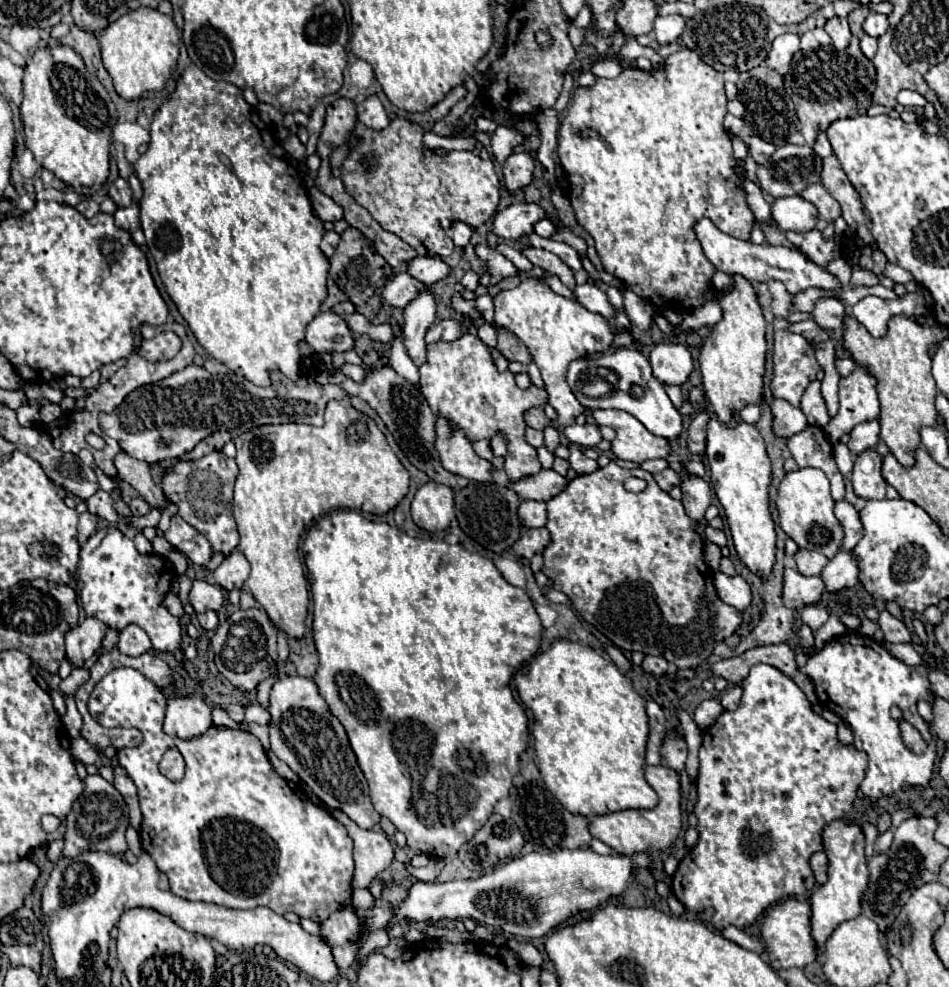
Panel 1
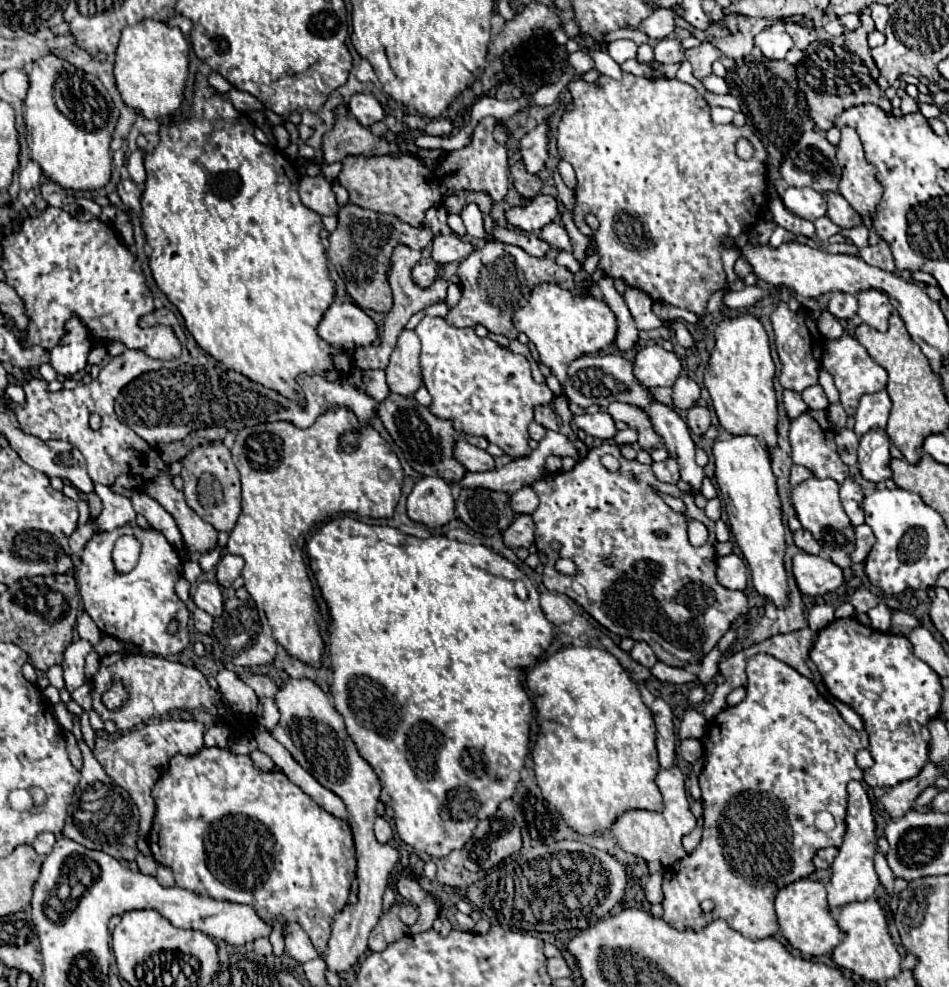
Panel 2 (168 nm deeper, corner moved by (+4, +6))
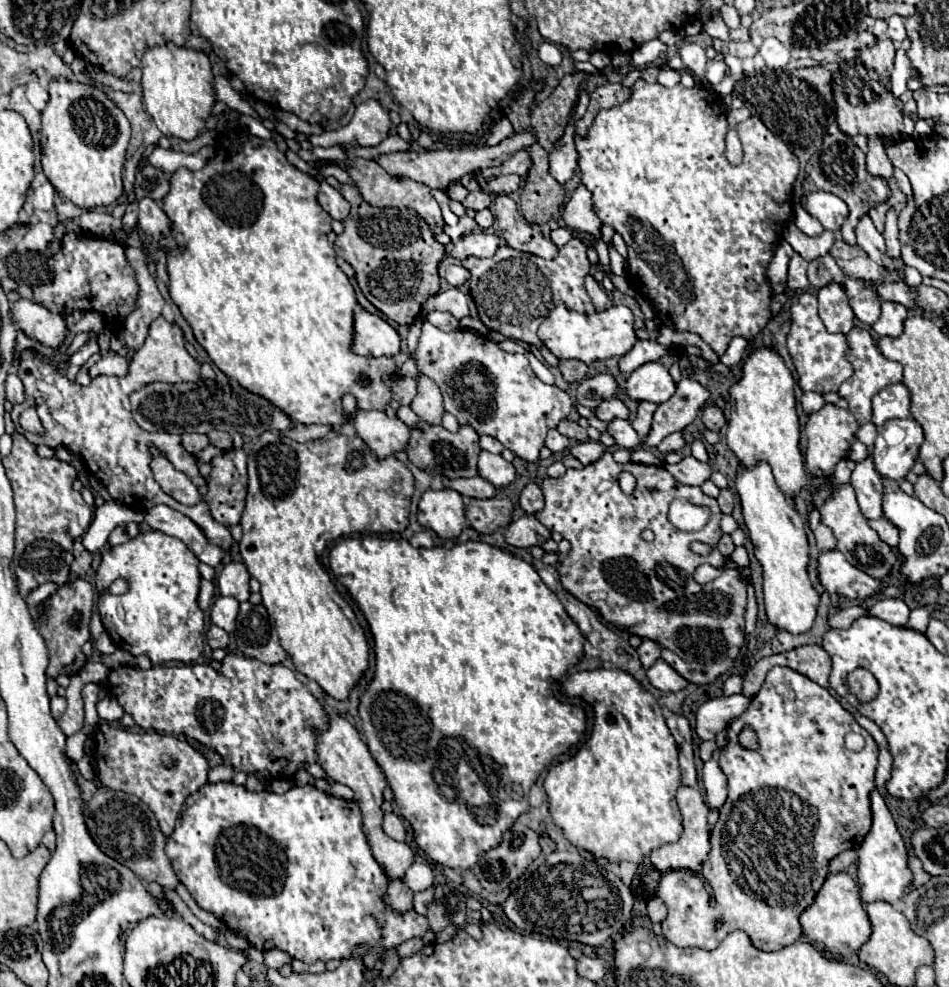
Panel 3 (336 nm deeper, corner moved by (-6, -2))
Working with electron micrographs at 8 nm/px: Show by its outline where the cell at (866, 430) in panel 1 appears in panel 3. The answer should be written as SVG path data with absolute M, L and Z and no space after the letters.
M902 382L886 386L872 398L872 422L876 426L896 418L910 418L910 394Z

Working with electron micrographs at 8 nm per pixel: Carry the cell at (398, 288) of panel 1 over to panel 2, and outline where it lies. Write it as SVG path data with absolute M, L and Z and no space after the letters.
M420 262L414 270L412 270L412 278L416 284L420 286L430 286L436 280L438 274L438 266L436 262Z

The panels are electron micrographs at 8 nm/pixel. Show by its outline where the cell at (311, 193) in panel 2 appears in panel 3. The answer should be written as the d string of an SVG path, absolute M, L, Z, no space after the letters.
M322 182L320 184L320 190L318 190L318 196L316 196L318 204L334 218L334 220L346 220L348 218L348 212L350 212L350 206L348 202L344 200L344 196L334 190L328 182Z

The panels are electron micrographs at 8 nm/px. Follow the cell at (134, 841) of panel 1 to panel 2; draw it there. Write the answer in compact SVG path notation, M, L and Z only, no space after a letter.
M138 854L138 860L136 864L140 866L140 871L144 874L156 876L158 862L154 858L144 858L142 854Z

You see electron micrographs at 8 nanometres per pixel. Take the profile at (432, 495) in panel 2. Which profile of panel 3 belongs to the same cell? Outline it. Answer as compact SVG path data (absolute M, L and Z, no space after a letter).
M450 488L424 492L418 504L418 522L434 530L440 538L460 536L466 524L462 496Z

